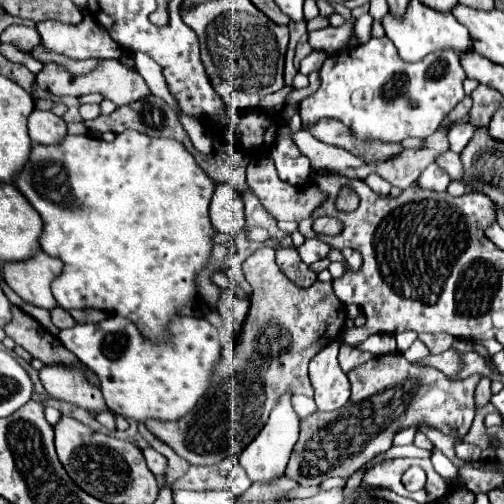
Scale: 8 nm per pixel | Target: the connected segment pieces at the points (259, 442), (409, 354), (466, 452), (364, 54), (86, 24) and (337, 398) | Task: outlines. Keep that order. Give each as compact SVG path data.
M284 395L278 401L278 405L272 409L270 419L264 425L264 429L260 431L260 435L240 453L240 463L242 463L242 467L248 473L248 479L252 483L272 483L274 479L284 475L286 461L290 459L292 447L294 447L294 443L298 439L298 427L300 427L300 421L298 421L296 413L292 411L290 395Z
M416 339L412 345L410 345L410 349L406 349L406 353L402 353L410 363L418 363L418 361L422 361L422 359L426 359L426 357L430 357L430 353L428 353L428 347L420 341L420 339Z
M456 443L456 455L464 461L472 461L476 463L480 459L480 453L482 449L478 449L476 445L470 445L470 443Z
M388 37L370 39L366 45L348 47L348 51L330 55L320 69L320 89L306 97L300 103L302 127L312 129L320 119L336 119L348 125L358 141L384 141L384 143L402 143L408 137L430 137L444 117L458 105L466 93L462 89L462 81L466 73L460 65L460 55L454 51L430 53L418 63L406 63L396 53L396 47Z
M86 15L80 25L68 25L62 21L42 21L36 25L44 49L56 51L68 59L108 59L120 57L122 49L112 41L108 31L96 23L92 15Z
M332 341L310 361L310 383L314 387L314 401L322 411L340 409L350 397L348 375L338 365L340 343Z

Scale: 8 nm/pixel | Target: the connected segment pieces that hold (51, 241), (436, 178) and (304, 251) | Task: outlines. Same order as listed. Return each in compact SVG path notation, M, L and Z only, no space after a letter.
M126 129L124 133L116 135L112 143L94 139L90 135L68 135L60 145L32 145L32 155L24 167L24 171L16 177L14 185L24 193L24 197L32 203L32 207L42 215L44 231L40 237L40 247L44 253L58 257L64 261L64 273L52 281L52 293L60 307L64 309L98 309L110 315L120 315L130 319L144 337L150 341L156 341L158 345L168 343L170 337L170 323L180 317L178 311L186 305L194 303L198 297L198 273L208 267L210 253L214 249L214 235L218 233L210 221L210 199L216 191L216 181L200 171L200 165L196 165L194 157L184 149L182 143L176 139L160 139L160 137L148 137L146 133Z
M432 163L416 179L416 185L420 185L422 189L430 189L430 191L446 191L448 181L450 181L450 175L446 171L442 171L436 163Z
M316 237L314 239L304 239L304 243L298 247L298 253L300 253L300 257L306 265L310 265L318 259L324 259L328 255L328 251L330 251L330 245L326 245L324 241L320 241Z

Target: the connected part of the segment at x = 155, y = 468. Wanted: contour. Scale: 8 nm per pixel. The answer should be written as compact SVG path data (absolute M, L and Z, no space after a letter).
M152 447L144 449L142 453L144 453L144 457L146 457L146 465L148 465L148 469L150 469L154 475L164 475L164 473L166 473L168 461L166 461L164 455L160 455L158 451L154 451Z

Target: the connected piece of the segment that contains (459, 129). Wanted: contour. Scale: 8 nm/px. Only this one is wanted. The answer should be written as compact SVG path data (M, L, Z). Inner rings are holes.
M462 123L462 125L452 127L452 129L450 129L450 133L448 133L450 151L460 153L460 151L466 147L466 143L472 139L474 131L476 131L476 127L474 127L474 125L470 125L470 123Z

